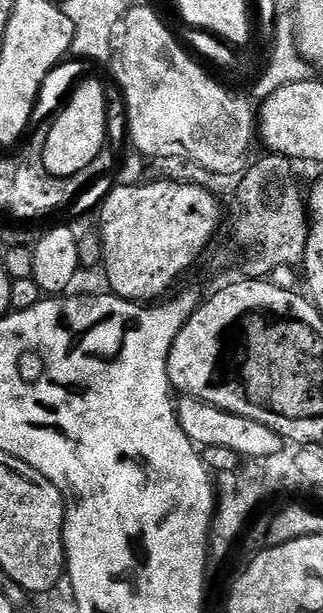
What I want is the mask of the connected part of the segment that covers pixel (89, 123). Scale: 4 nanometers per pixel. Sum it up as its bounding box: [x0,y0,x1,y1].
[43,79,106,177]

